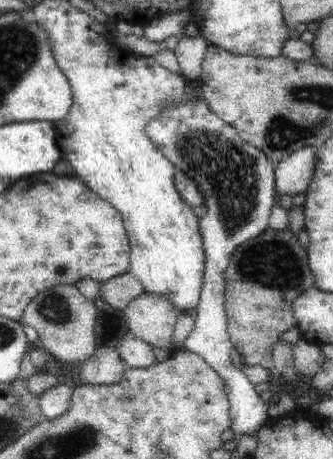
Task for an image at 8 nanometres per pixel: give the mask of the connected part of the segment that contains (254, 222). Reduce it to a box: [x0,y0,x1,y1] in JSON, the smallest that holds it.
[147,99,276,434]

